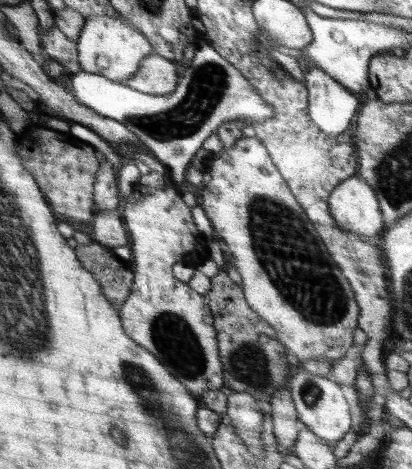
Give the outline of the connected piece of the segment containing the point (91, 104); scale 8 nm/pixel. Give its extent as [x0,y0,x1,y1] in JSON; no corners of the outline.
[71,41,275,188]

